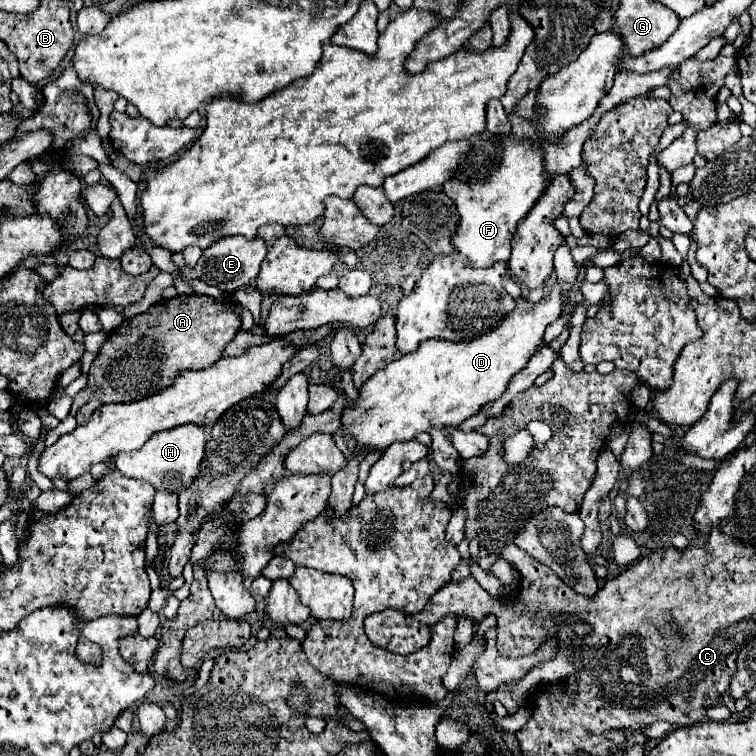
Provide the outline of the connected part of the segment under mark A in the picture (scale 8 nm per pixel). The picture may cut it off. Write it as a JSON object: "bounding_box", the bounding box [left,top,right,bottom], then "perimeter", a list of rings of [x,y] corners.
{"bounding_box":[72,294,242,412],"perimeter":[[[190,294],[190,296],[176,296],[170,300],[166,300],[166,298],[160,300],[158,304],[150,306],[148,312],[142,312],[134,318],[124,320],[116,330],[112,330],[108,334],[104,346],[100,348],[96,360],[92,362],[88,386],[74,396],[72,412],[76,412],[80,408],[78,406],[80,400],[82,400],[82,404],[96,400],[96,398],[104,404],[134,402],[134,400],[142,400],[146,396],[162,392],[164,388],[174,384],[174,376],[178,376],[178,372],[202,370],[202,368],[208,368],[210,364],[216,364],[218,358],[224,356],[226,344],[236,336],[240,326],[242,326],[240,314],[236,310],[232,310],[232,306],[224,298]]]}

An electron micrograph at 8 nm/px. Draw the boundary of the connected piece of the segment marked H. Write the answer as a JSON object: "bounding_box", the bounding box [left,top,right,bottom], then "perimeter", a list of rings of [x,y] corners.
{"bounding_box":[116,424,206,494],"perimeter":[[[184,424],[184,426],[176,426],[176,428],[154,434],[136,452],[120,452],[116,456],[116,468],[128,478],[150,482],[156,490],[162,488],[166,492],[180,494],[182,488],[188,488],[194,482],[194,476],[198,476],[204,452],[206,452],[204,428],[198,424]]]}

